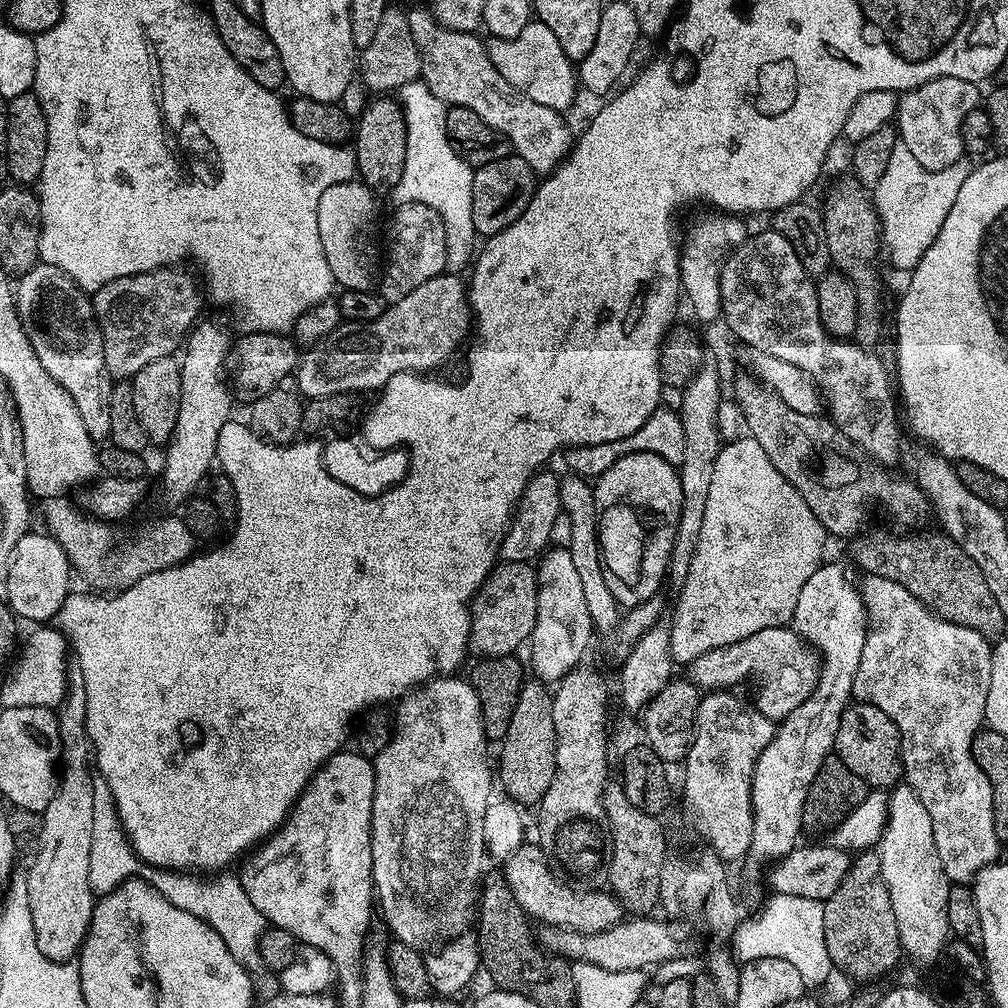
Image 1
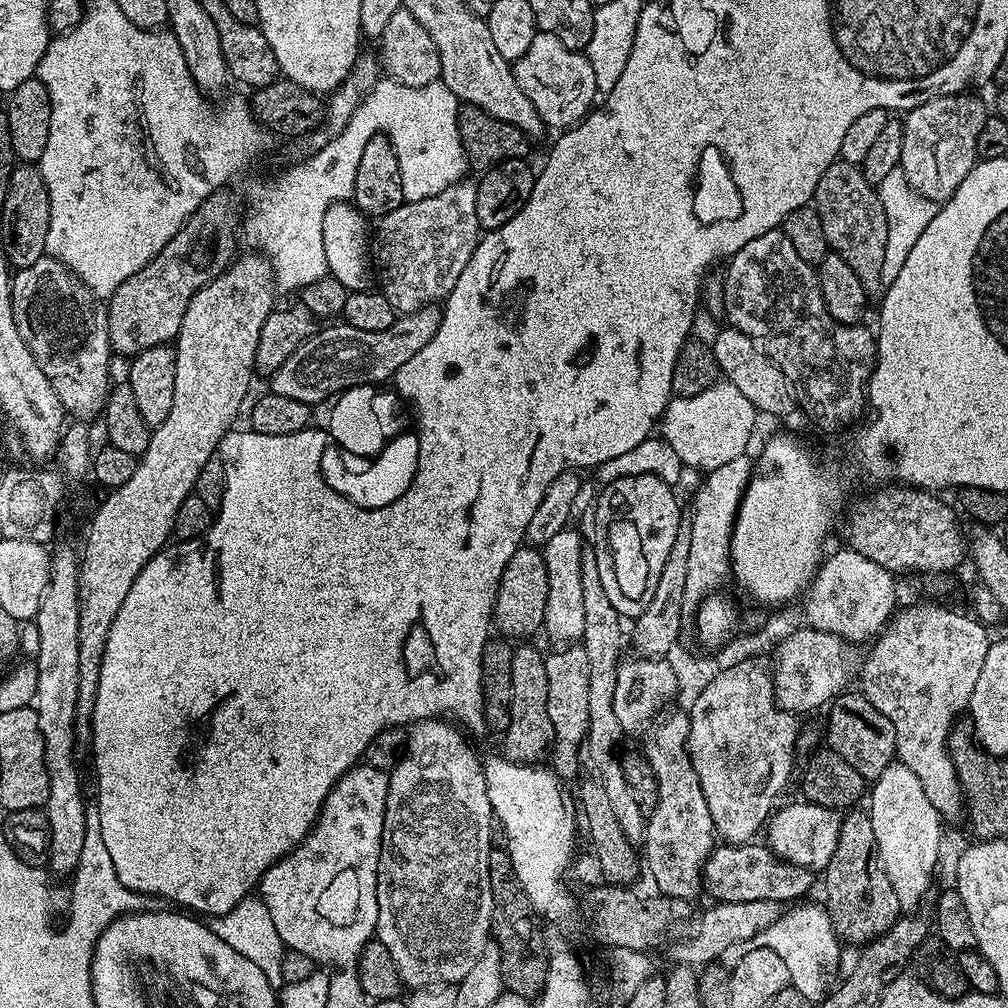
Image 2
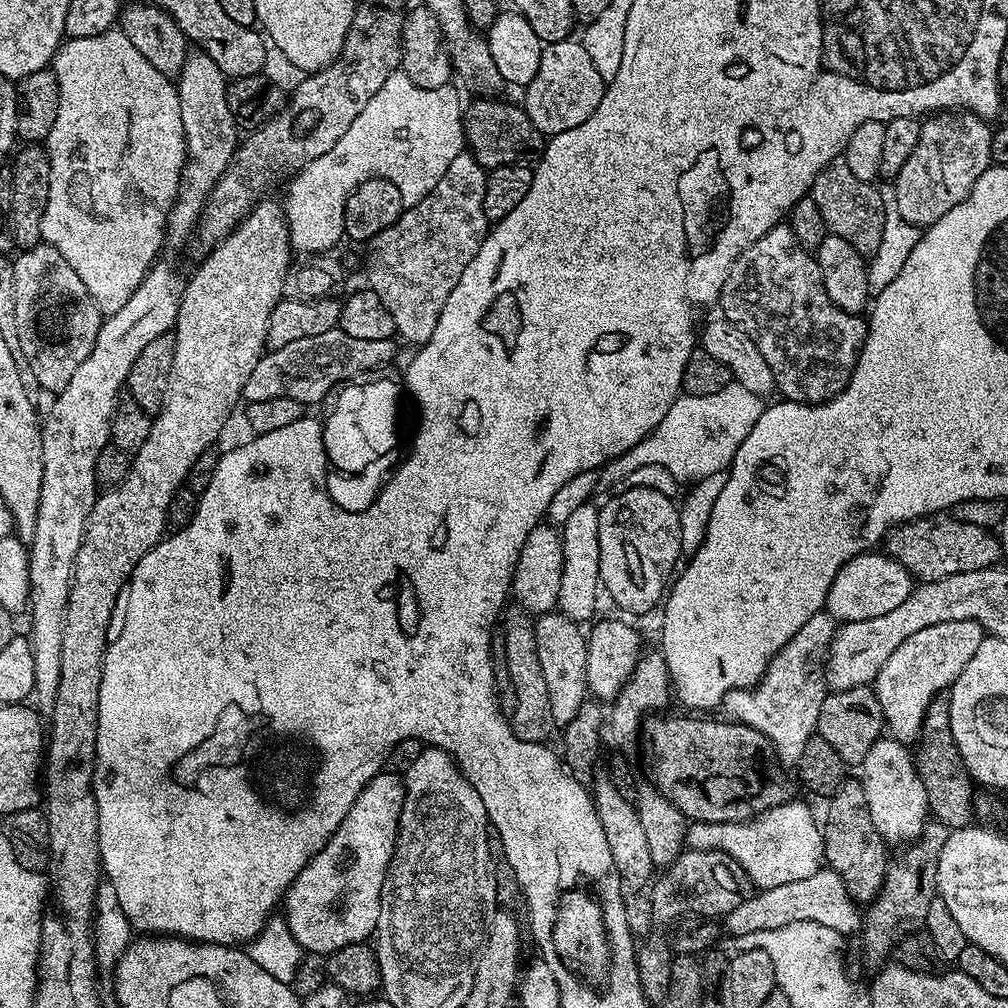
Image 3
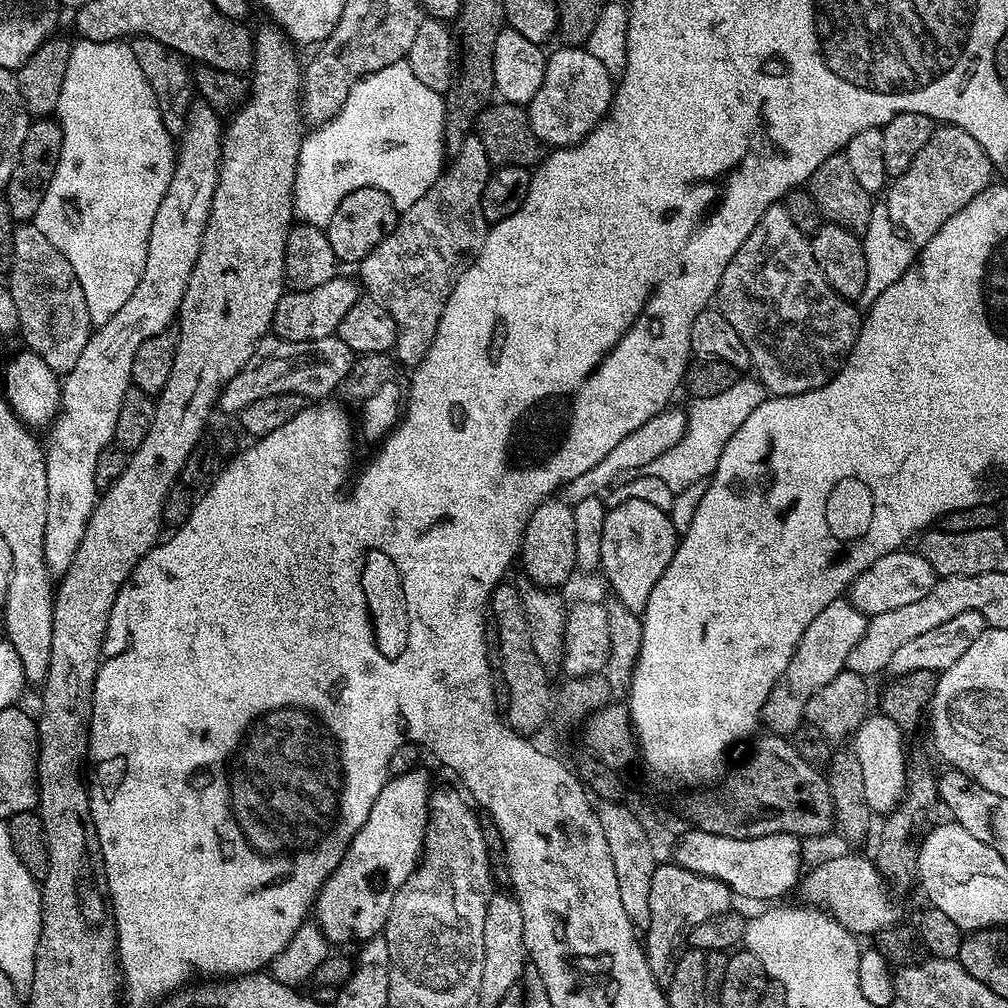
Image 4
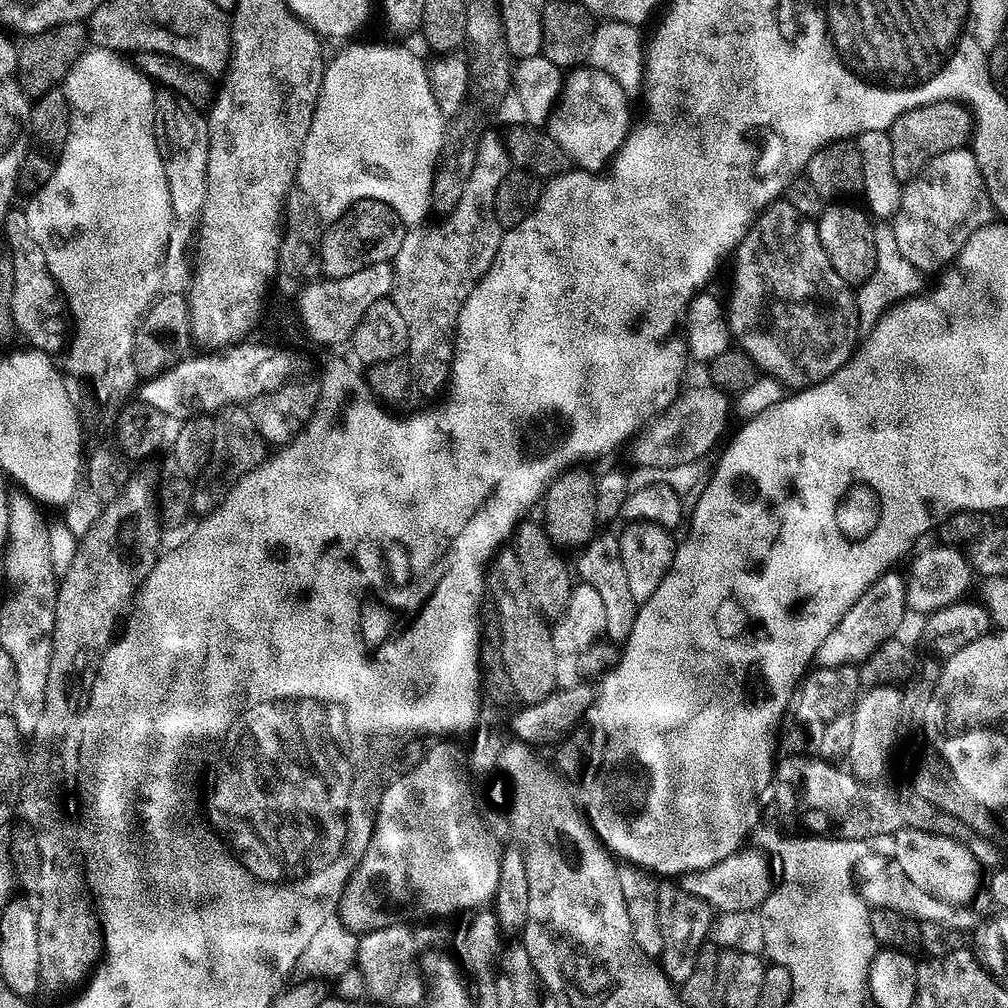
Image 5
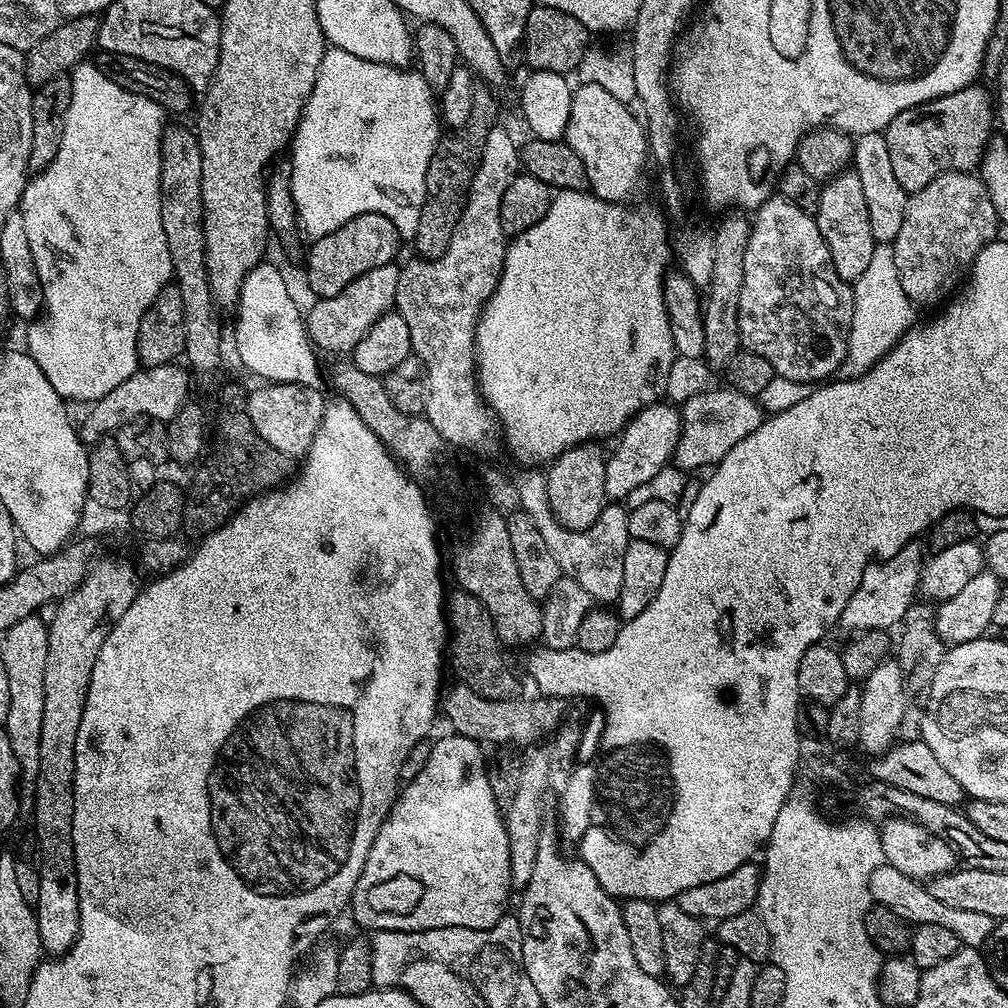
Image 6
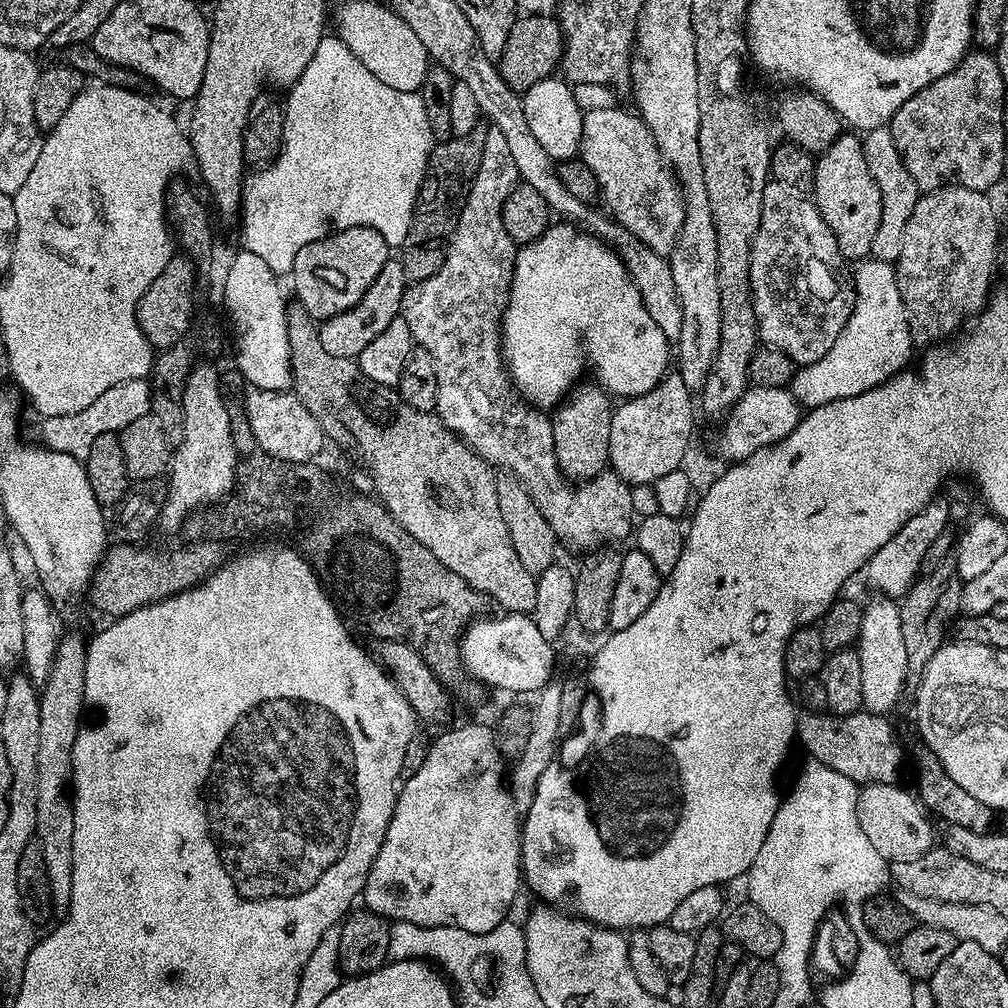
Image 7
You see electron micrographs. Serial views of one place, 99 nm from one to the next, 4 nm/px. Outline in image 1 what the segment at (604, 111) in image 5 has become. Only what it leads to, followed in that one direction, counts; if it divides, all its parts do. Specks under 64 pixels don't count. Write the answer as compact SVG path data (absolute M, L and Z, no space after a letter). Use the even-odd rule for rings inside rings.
M533 18L522 34L509 40L489 39L486 47L498 74L502 74L510 86L526 94L526 98L534 98L534 102L542 102L542 106L550 106L550 110L561 114L567 113L567 108L575 102L578 93L577 69L562 46L558 46L558 38L554 38L550 26L541 20Z

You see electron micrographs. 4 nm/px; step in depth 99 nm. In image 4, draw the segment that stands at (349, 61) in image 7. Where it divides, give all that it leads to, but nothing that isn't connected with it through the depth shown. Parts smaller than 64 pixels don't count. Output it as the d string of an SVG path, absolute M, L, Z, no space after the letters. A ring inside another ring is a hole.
M404 60L394 62L374 74L358 80L350 90L338 115L330 121L332 128L332 168L324 164L301 162L296 168L294 212L305 224L327 229L334 218L334 210L354 190L377 188L386 192L394 202L397 212L403 213L434 186L434 182L446 167L444 146L444 96L425 86L414 70Z

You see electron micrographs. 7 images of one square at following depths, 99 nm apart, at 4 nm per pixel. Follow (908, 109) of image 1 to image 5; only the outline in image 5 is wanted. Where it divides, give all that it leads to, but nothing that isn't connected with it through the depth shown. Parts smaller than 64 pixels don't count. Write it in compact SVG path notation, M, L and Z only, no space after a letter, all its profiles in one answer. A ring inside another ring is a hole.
M965 146L963 148L951 148L946 150L942 154L938 154L934 158L930 158L928 162L924 164L924 167L907 181L900 189L900 208L897 209L895 216L891 217L890 226L894 230L894 242L898 242L898 250L902 252L902 258L906 258L906 262L910 262L921 273L927 274L927 272L935 273L938 269L941 269L944 265L947 265L949 261L955 257L959 251L961 244L964 243L964 237L975 228L980 228L981 225L989 223L993 219L994 209L990 198L988 197L988 191L986 186L982 182L982 170L978 166L978 162L974 158L971 147Z

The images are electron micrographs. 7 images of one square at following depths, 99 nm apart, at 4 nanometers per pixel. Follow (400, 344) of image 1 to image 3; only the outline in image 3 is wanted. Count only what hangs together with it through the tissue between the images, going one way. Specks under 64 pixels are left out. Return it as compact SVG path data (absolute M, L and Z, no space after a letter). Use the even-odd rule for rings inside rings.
M338 326L314 338L298 338L281 348L265 351L250 378L246 378L243 399L262 402L265 398L294 398L299 404L311 406L332 387L355 381L364 376L363 372L390 363L396 356L396 344L395 339L366 342L363 338L350 338Z

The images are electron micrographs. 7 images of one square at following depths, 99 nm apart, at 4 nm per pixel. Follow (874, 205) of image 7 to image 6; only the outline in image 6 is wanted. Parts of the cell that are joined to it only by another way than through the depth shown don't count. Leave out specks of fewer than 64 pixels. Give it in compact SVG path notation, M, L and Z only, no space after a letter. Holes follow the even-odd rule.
M844 170L821 187L820 201L814 213L816 225L830 250L834 270L840 277L854 282L862 275L876 249L874 230L870 230L870 214L866 210L866 197L862 194L862 182L858 182L855 171Z

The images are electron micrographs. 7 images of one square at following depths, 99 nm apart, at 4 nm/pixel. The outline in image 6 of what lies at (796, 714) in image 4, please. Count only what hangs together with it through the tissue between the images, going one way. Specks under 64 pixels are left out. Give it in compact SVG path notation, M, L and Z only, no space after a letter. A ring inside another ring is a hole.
M919 543L907 544L894 558L878 560L868 565L862 574L862 582L858 582L858 590L846 602L846 610L842 610L839 627L845 628L848 634L862 632L888 632L897 626L903 625L906 610L917 603L920 586L920 569L922 555L920 556Z

